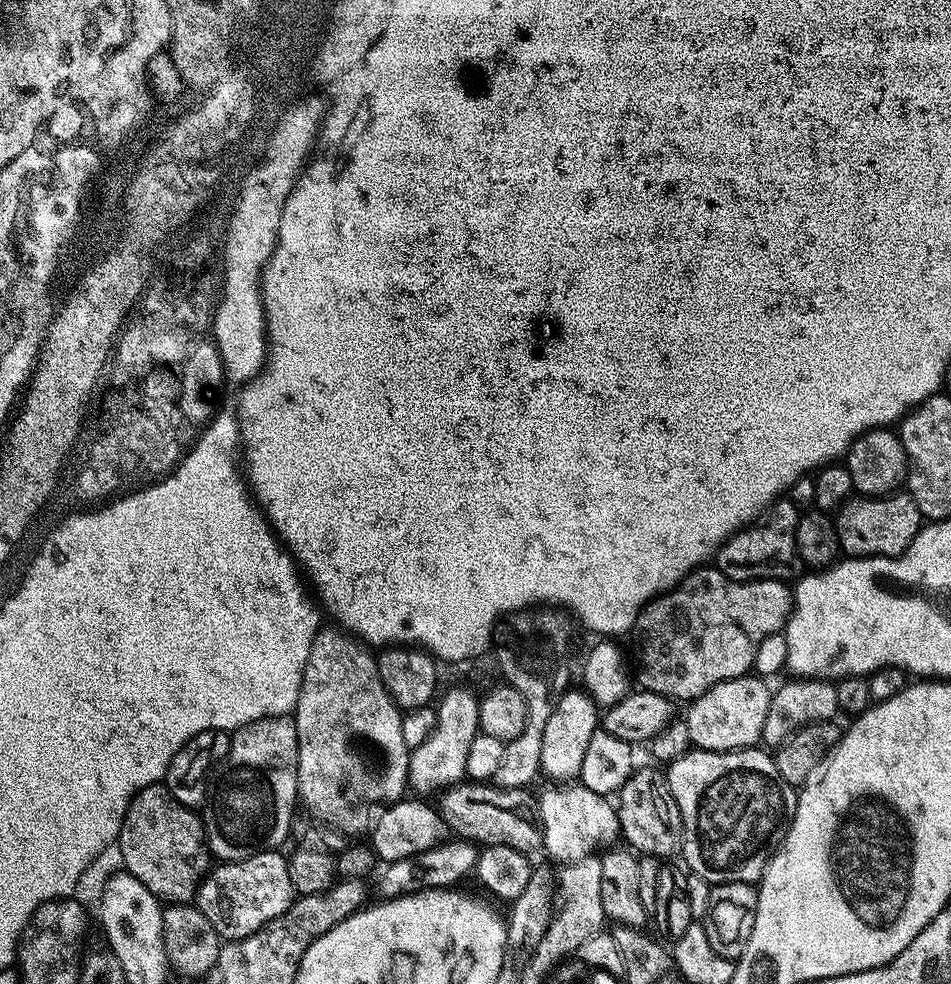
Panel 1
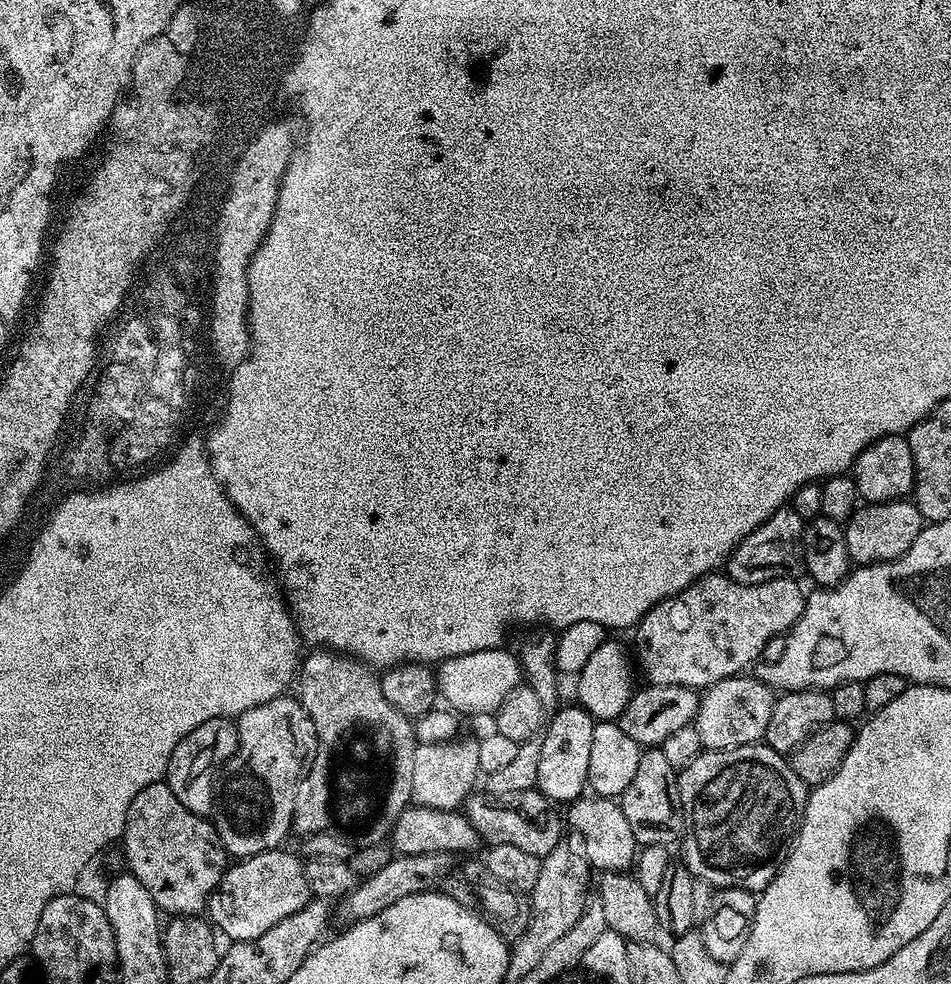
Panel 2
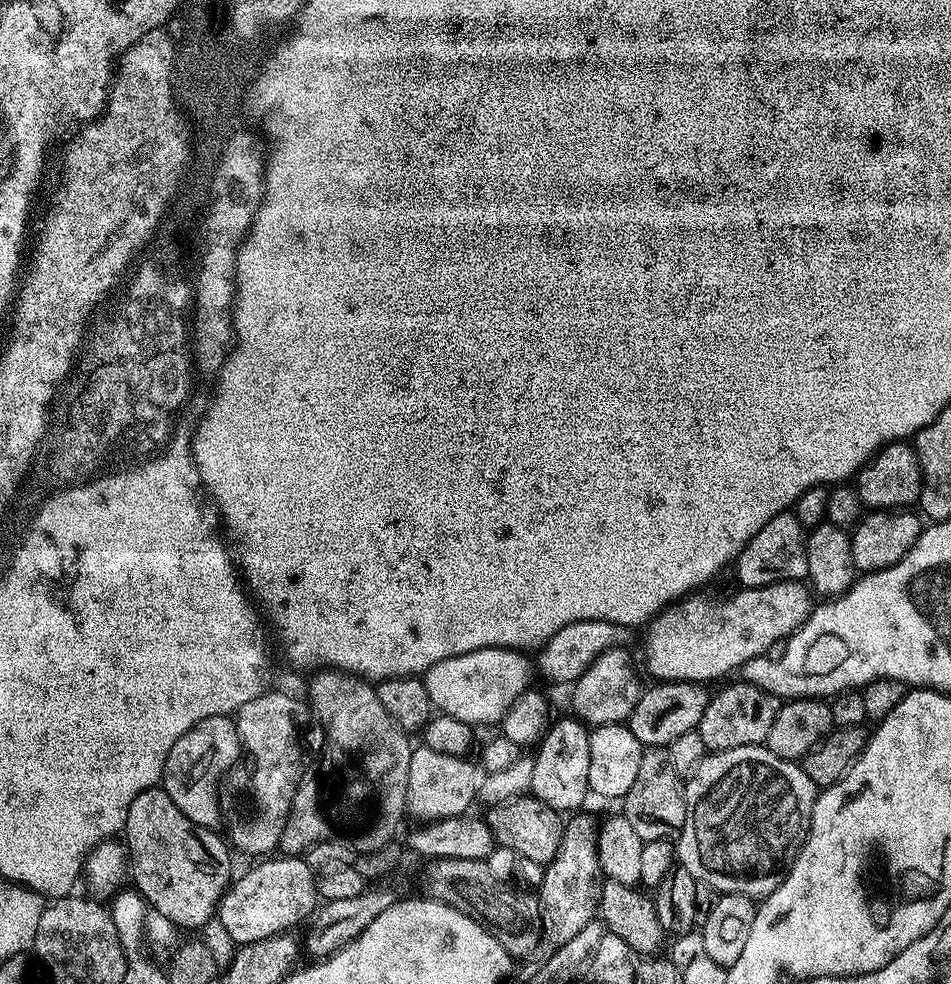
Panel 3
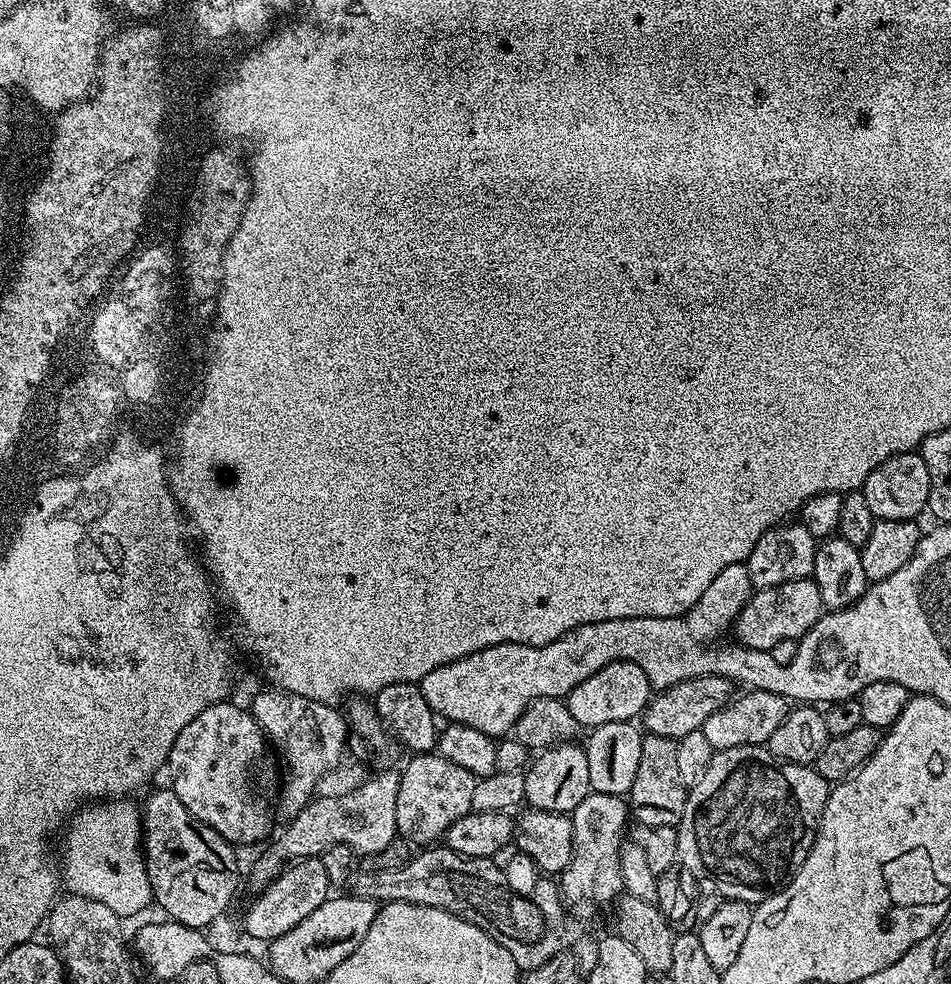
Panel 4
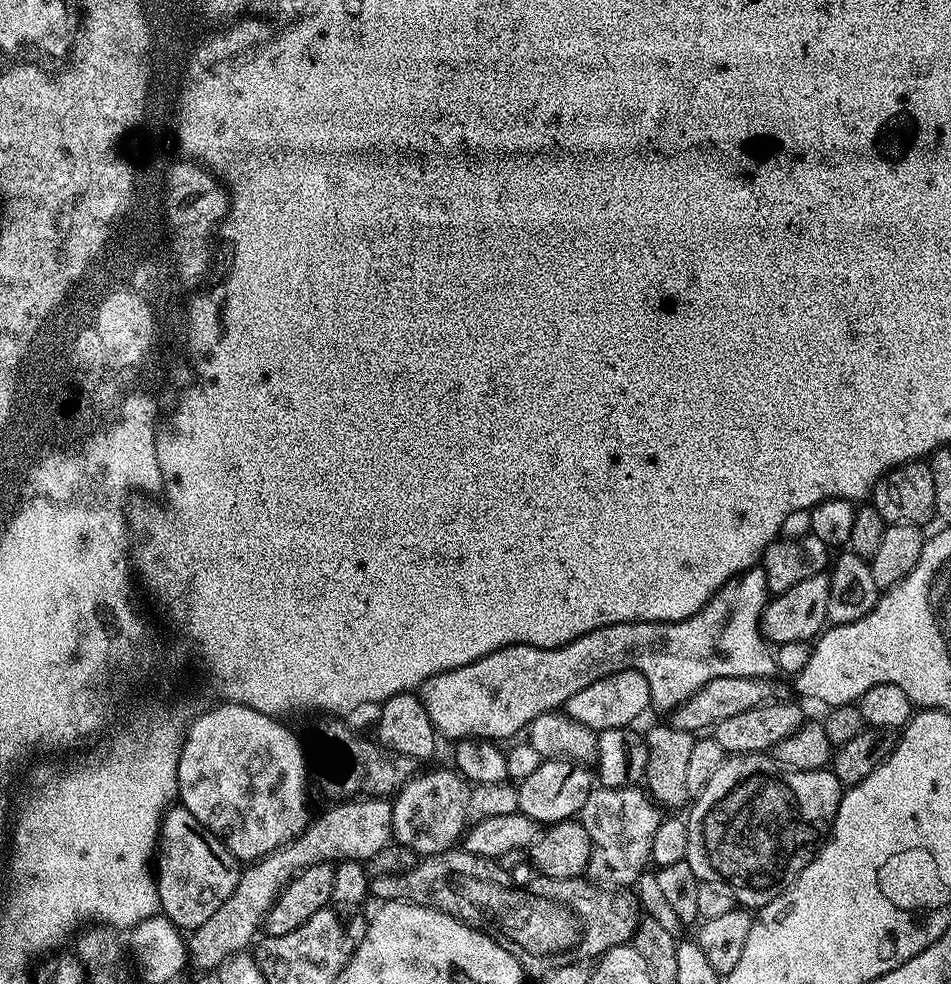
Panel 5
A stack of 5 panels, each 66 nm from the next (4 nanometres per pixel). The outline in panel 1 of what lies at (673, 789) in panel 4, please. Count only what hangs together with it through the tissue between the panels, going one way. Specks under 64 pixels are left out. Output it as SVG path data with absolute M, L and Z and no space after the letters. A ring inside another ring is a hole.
M637 767L632 777L620 787L618 799L620 831L623 839L628 839L627 843L637 853L668 858L675 848L677 851L681 847L682 825L678 802L674 802L667 775L661 769L659 772L656 768Z

